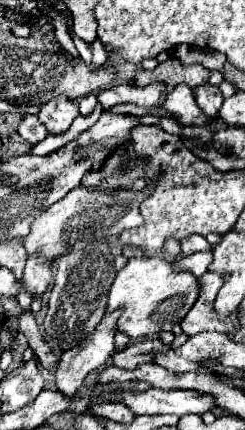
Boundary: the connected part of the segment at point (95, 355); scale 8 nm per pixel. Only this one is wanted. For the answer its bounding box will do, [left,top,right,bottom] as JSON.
[55,310,121,398]

